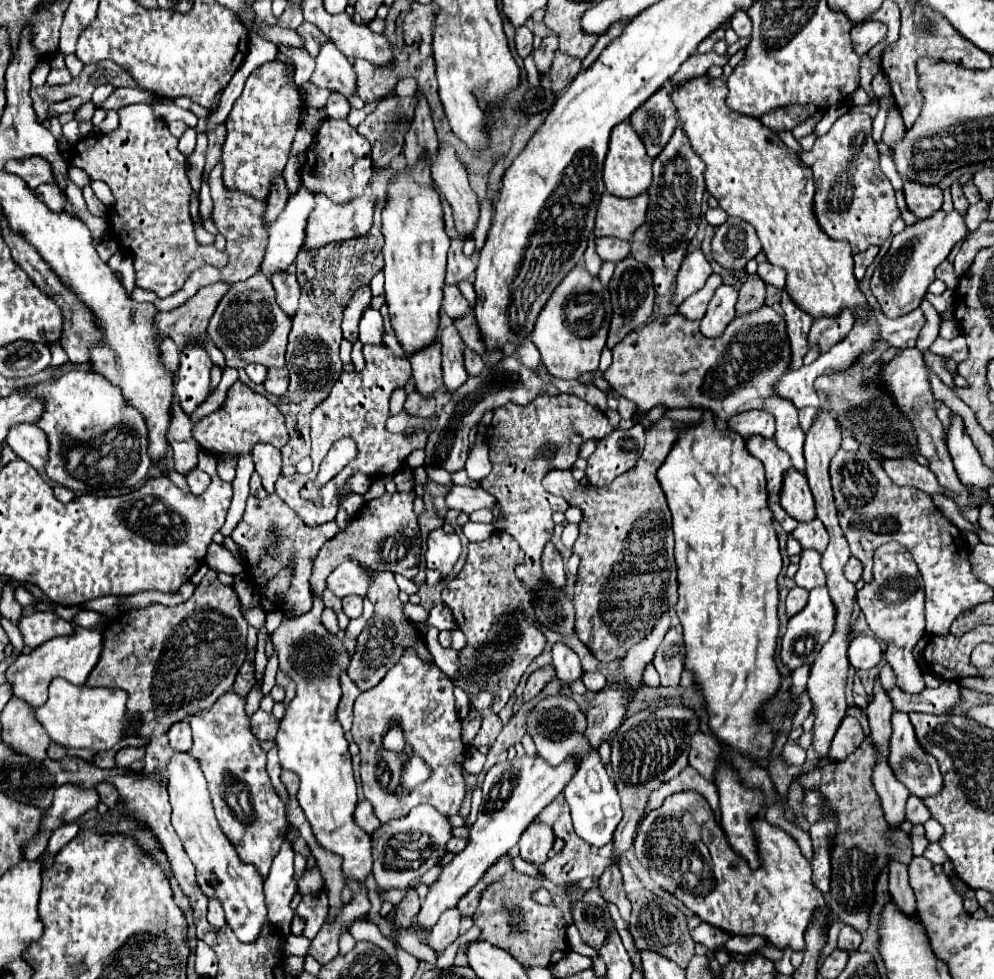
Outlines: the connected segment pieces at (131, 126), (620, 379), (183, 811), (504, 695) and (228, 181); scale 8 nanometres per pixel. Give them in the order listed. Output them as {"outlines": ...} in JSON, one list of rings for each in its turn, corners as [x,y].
{"outlines":[[[[127,105],[119,109],[119,127],[101,135],[93,133],[83,137],[71,151],[71,165],[83,169],[89,179],[99,179],[109,185],[115,205],[109,213],[111,235],[119,235],[119,245],[133,253],[135,285],[153,291],[157,297],[169,297],[179,291],[189,277],[189,273],[201,265],[224,268],[227,265],[227,251],[219,251],[215,245],[199,245],[193,231],[193,221],[189,215],[191,185],[187,179],[187,159],[177,149],[177,139],[169,133],[167,123],[153,115],[151,105]]],[[[763,305],[751,315],[735,317],[727,327],[727,333],[717,337],[717,341],[707,341],[699,333],[699,321],[687,321],[675,313],[659,317],[653,323],[635,329],[635,333],[629,333],[619,345],[615,345],[613,363],[607,373],[585,373],[581,382],[589,384],[594,377],[607,379],[607,383],[623,397],[635,401],[643,413],[651,411],[655,405],[667,405],[669,409],[701,407],[711,409],[719,423],[729,419],[723,411],[723,401],[747,389],[749,401],[743,409],[765,409],[775,417],[779,429],[779,435],[775,435],[777,445],[789,453],[793,467],[799,473],[805,473],[805,433],[797,421],[797,407],[771,393],[771,385],[787,373],[787,361],[791,357],[789,351],[783,315],[771,307]]],[[[177,753],[167,767],[167,775],[169,775],[167,791],[173,807],[171,825],[179,835],[179,839],[183,841],[185,853],[195,865],[199,887],[209,899],[215,897],[221,901],[225,911],[225,921],[233,929],[235,937],[241,943],[255,943],[269,921],[267,903],[263,895],[263,877],[257,873],[255,865],[247,865],[241,861],[235,847],[221,831],[215,819],[215,811],[203,771],[199,769],[199,765],[195,765],[195,761],[191,761],[189,753]]],[[[495,531],[481,543],[469,543],[463,569],[455,579],[445,583],[441,595],[467,637],[467,647],[459,653],[461,669],[455,685],[473,695],[483,689],[495,691],[493,711],[501,711],[529,663],[545,647],[545,637],[531,605],[533,593],[523,589],[523,583],[517,581],[511,569],[511,537],[503,531]]],[[[275,59],[251,73],[227,117],[227,141],[221,159],[225,165],[223,181],[229,189],[243,189],[253,197],[265,199],[267,189],[271,189],[271,177],[281,173],[287,163],[303,111],[301,93],[289,83],[287,67],[291,67],[287,61]]]]}

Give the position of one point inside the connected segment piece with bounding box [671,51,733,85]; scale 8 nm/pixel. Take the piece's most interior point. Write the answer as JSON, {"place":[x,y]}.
{"place":[697,64]}

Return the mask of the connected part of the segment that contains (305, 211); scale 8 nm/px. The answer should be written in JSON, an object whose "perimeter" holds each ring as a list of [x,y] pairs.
{"perimeter":[[[299,185],[297,193],[289,197],[285,209],[269,227],[269,245],[261,265],[265,277],[271,277],[275,271],[287,271],[287,267],[295,261],[305,243],[305,225],[313,209],[313,193]]]}

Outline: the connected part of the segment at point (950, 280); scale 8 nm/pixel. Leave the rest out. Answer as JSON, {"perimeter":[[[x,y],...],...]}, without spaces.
{"perimeter":[[[943,261],[939,267],[937,267],[937,279],[941,279],[945,285],[947,285],[947,289],[955,289],[957,287],[957,283],[959,283],[959,277],[955,275],[955,269],[953,269],[953,263],[949,263],[949,261]]]}

